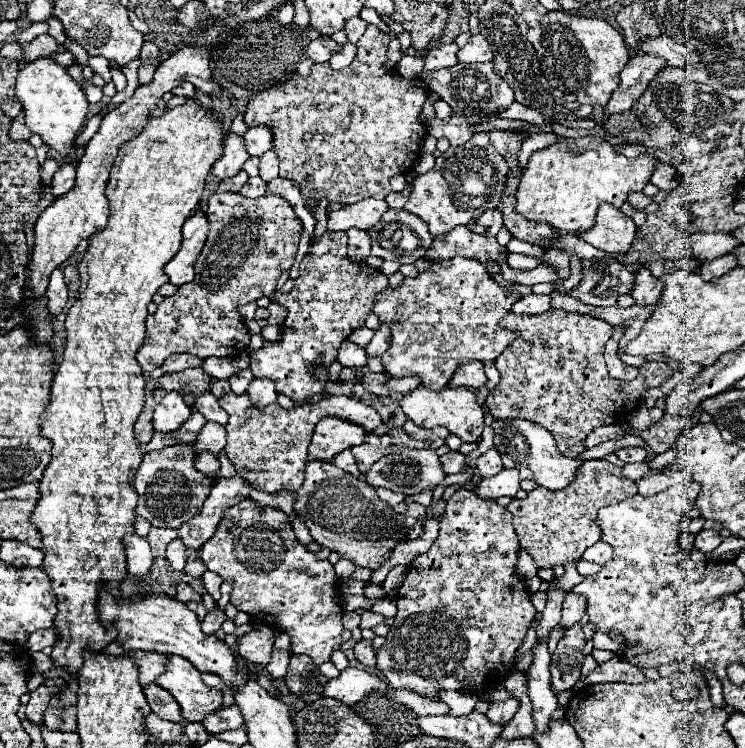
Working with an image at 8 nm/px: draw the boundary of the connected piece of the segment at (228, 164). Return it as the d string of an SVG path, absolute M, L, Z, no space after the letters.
M230 132L224 140L224 152L220 156L220 160L214 162L212 166L212 174L218 176L220 180L232 178L236 172L242 170L242 164L248 160L248 152L244 150L244 140L240 134Z

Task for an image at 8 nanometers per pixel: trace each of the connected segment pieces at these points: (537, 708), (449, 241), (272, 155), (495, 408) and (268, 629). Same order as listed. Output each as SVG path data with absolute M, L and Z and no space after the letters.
M548 638L538 640L532 648L534 660L530 664L530 668L526 670L528 674L528 696L532 700L534 712L534 724L536 730L544 732L548 730L548 722L552 712L558 708L558 700L556 694L552 692L552 682L550 682L550 652L548 652Z
M456 226L456 230L450 230L448 234L434 238L432 246L426 250L426 254L422 258L436 264L436 262L444 262L454 256L476 258L478 262L482 262L486 266L488 274L492 276L492 274L498 274L502 268L498 258L504 256L508 260L510 252L506 246L500 246L496 242L496 238L480 236L472 230L468 230L466 226Z
M268 150L268 154L260 156L260 178L264 178L264 182L270 182L278 176L278 158L274 150Z
M548 310L538 316L520 316L520 314L506 314L500 320L500 326L508 330L516 330L514 342L506 346L506 350L494 360L500 382L496 388L488 392L486 404L488 410L496 420L506 418L524 418L530 422L536 422L544 426L558 444L558 450L562 454L568 454L570 458L576 458L584 450L584 438L598 426L608 424L620 424L626 418L630 418L636 408L640 406L640 398L648 388L662 386L674 370L666 362L646 362L638 370L638 378L634 382L624 382L610 378L604 362L604 346L608 338L612 336L612 326L600 318L594 316L582 316L582 314L570 314L564 310Z
M262 624L240 638L240 656L254 664L268 664L268 658L272 658L274 650L274 628L268 624Z

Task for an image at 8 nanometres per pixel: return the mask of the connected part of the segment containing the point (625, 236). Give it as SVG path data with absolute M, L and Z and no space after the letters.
M602 204L594 228L580 234L580 238L602 252L626 254L636 238L636 224L620 208Z

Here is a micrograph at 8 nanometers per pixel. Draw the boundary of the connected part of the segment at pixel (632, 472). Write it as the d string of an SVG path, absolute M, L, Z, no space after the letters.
M634 462L634 464L624 464L624 468L622 468L622 474L626 476L626 478L630 478L630 480L640 480L640 478L644 478L646 474L650 474L650 468L648 468L648 464L646 462Z

